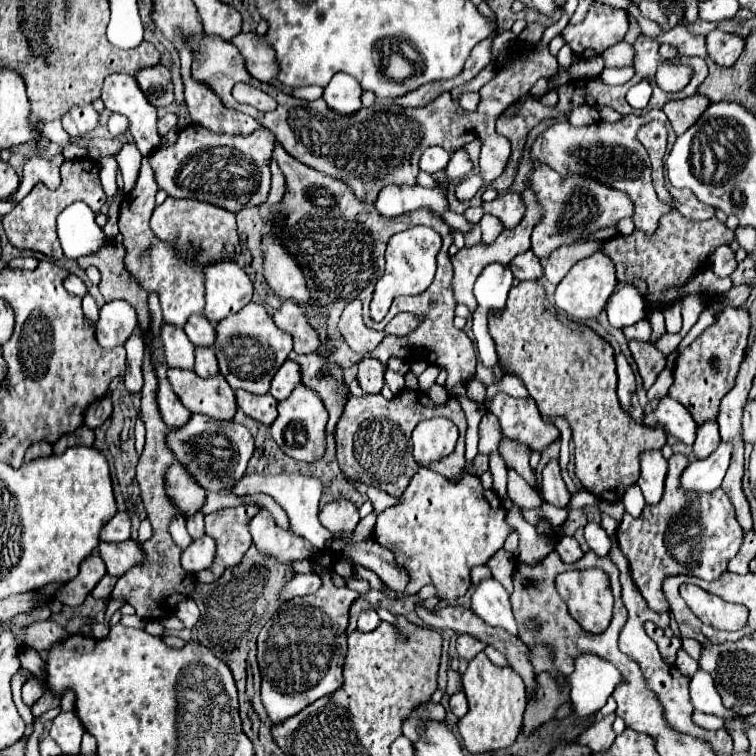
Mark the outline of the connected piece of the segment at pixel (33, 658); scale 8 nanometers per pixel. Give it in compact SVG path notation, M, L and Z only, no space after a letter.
M28 647L26 651L22 651L22 653L20 653L20 665L22 665L26 671L34 673L40 681L44 681L44 677L46 677L44 661L40 659L40 655L38 655L32 647Z

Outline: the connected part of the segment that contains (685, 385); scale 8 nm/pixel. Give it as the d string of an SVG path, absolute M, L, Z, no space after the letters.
M728 307L718 315L714 325L710 325L698 339L694 339L686 349L678 353L674 365L674 385L670 387L668 395L680 401L698 425L702 425L704 421L714 421L718 417L720 399L730 391L730 387L734 387L736 373L746 355L748 331L748 311Z

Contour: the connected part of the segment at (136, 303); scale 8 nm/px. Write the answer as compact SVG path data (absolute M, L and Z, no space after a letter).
M106 241L106 245L100 249L100 251L96 251L96 253L92 253L92 255L86 255L86 257L80 257L78 259L78 265L84 269L84 267L88 267L88 265L94 265L94 267L98 267L98 271L100 271L100 275L102 275L102 279L100 279L100 293L102 293L102 297L106 299L106 301L114 301L114 299L124 299L124 301L128 301L134 309L136 309L136 313L138 313L138 329L140 329L140 333L142 333L142 337L146 337L146 341L150 339L150 311L148 311L148 293L142 289L142 287L138 287L138 283L126 273L126 269L124 269L124 245L122 243L118 243L118 241Z

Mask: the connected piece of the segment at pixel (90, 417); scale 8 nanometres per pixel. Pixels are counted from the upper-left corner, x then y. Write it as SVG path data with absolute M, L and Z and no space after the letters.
M104 397L102 401L96 401L94 405L90 405L90 409L86 411L86 417L84 417L84 425L90 427L90 429L96 429L96 427L100 427L110 415L112 415L112 403L110 403L108 397Z

